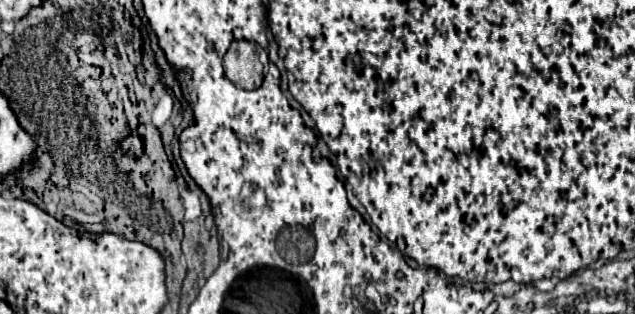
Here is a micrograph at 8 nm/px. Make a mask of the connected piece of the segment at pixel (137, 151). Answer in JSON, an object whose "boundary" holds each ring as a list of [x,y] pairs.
{"boundary":[[[132,133],[132,135],[128,135],[126,139],[122,139],[120,141],[120,147],[130,155],[130,157],[140,157],[142,155],[142,139],[140,139],[140,135],[136,135],[136,133]]]}

